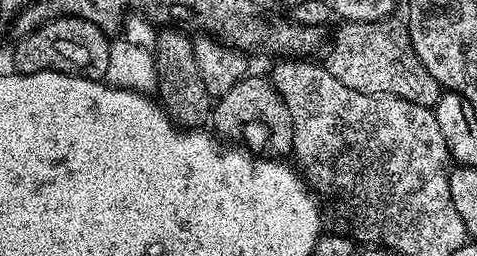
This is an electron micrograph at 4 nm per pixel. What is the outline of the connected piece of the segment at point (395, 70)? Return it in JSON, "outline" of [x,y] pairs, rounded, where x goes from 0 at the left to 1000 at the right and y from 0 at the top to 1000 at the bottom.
{"outline":[[[822,63],[797,86],[719,86],[702,133],[702,168],[686,211],[681,254],[723,344],[755,352],[767,367],[818,367],[847,383],[866,406],[910,422],[920,402],[925,340],[899,266],[883,250],[866,188],[866,156],[853,121],[851,82]]]}

